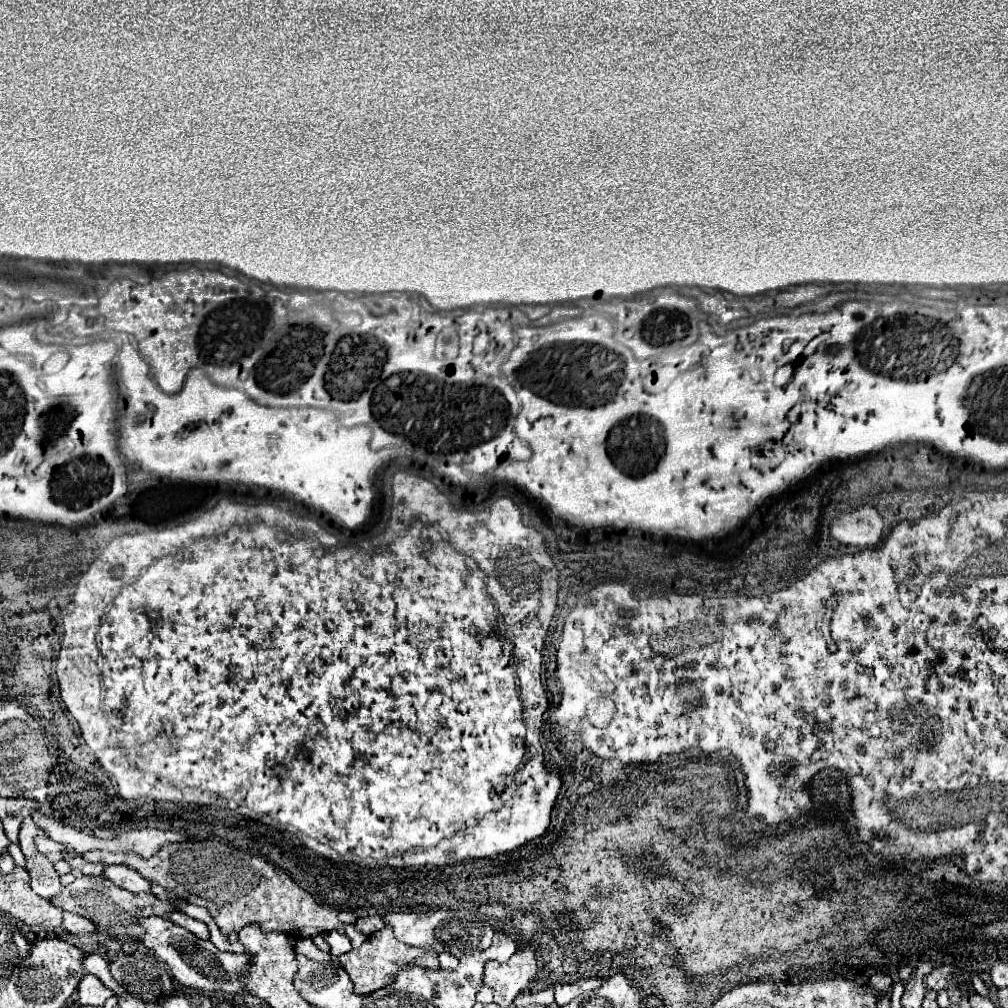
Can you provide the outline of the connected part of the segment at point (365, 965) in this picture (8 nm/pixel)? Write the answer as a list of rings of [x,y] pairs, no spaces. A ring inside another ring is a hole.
[[[384,927],[382,931],[376,931],[372,935],[368,935],[366,941],[358,949],[352,949],[352,951],[340,955],[338,959],[344,965],[346,973],[350,975],[350,979],[354,983],[354,993],[358,993],[358,995],[362,995],[362,993],[374,993],[374,991],[386,987],[386,985],[394,983],[396,973],[402,967],[406,967],[406,965],[424,965],[426,969],[438,969],[440,967],[438,955],[432,953],[432,949],[416,949],[416,947],[404,945],[404,943],[400,943],[400,941],[396,941],[392,937],[392,931],[388,927]],[[384,949],[388,949],[386,955],[384,955]]]

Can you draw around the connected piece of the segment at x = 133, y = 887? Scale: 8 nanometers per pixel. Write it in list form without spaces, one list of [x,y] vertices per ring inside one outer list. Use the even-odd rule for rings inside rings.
[[[108,865],[104,871],[106,871],[106,879],[110,879],[112,883],[116,883],[128,891],[134,891],[134,893],[150,891],[150,881],[140,877],[134,869],[128,869],[124,865]]]

